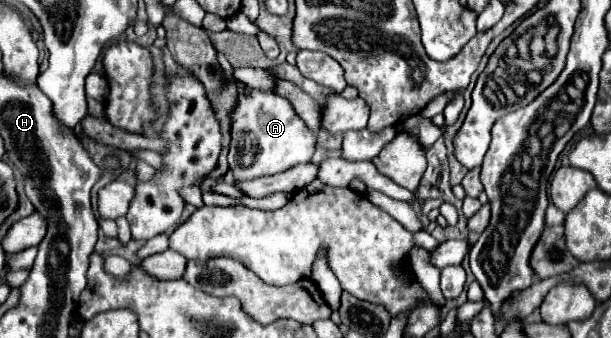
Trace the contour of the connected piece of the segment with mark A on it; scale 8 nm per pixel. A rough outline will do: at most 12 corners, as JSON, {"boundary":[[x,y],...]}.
{"boundary":[[250,90],[232,114],[236,182],[310,162],[292,104]]}

